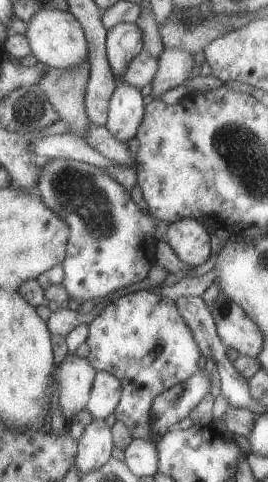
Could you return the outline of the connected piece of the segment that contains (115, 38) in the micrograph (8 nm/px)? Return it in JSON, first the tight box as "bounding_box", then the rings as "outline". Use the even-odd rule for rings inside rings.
{"bounding_box":[105,22,142,85],"outline":[[[120,22],[106,32],[105,52],[116,85],[122,83],[124,70],[142,49],[141,31],[135,23]]]}

